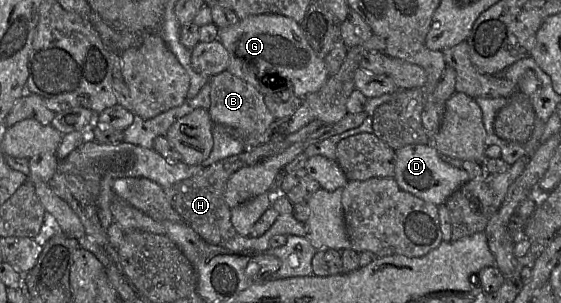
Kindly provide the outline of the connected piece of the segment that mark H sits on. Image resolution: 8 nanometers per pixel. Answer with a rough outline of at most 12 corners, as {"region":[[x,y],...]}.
{"region":[[280,141],[249,146],[164,188],[204,241],[236,236],[224,200],[232,174],[280,152]]}

